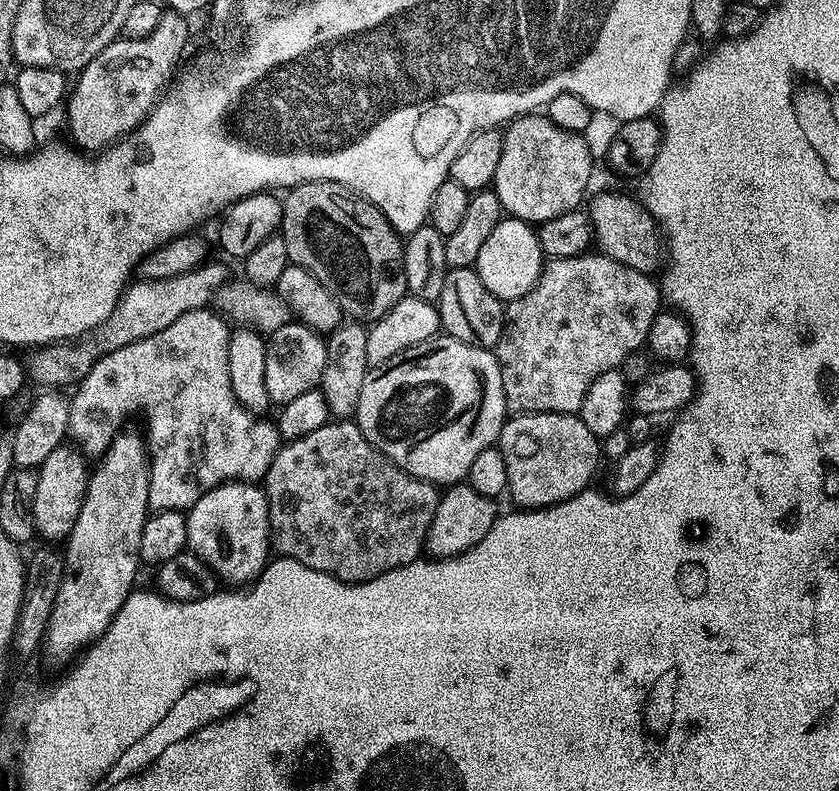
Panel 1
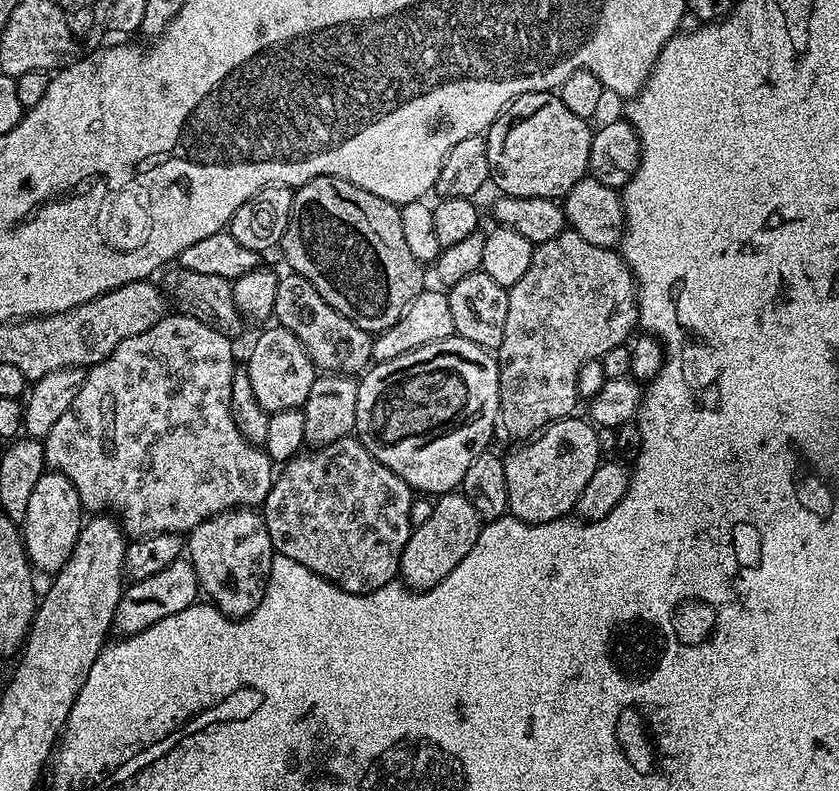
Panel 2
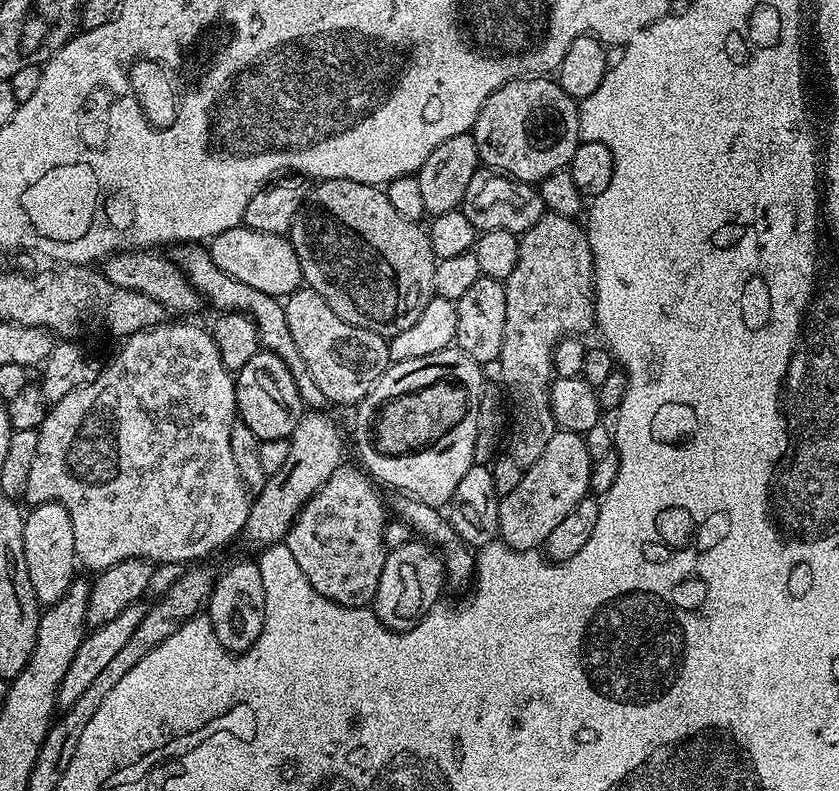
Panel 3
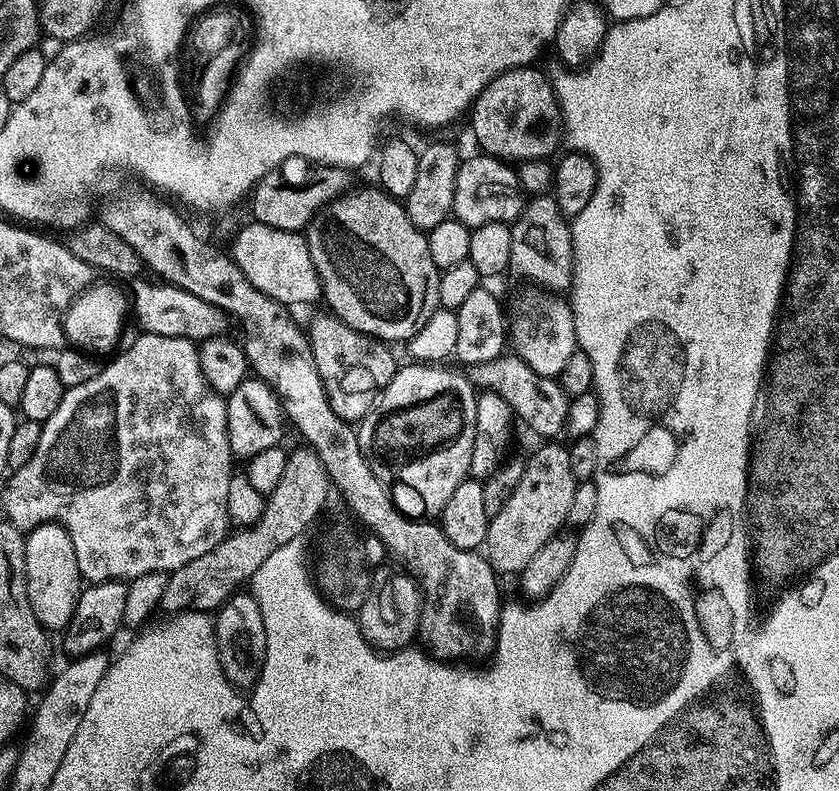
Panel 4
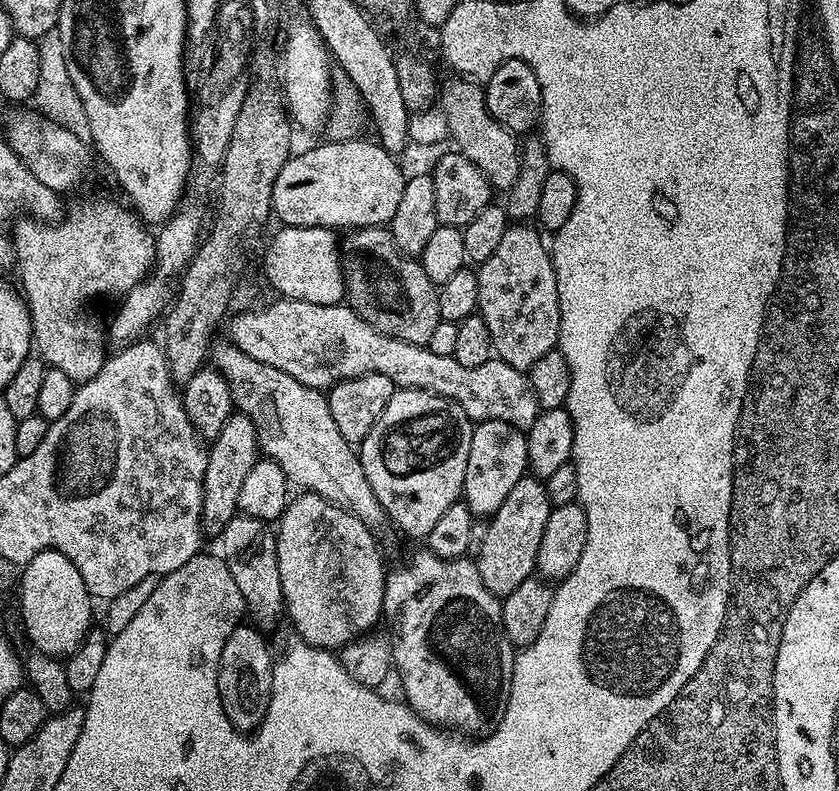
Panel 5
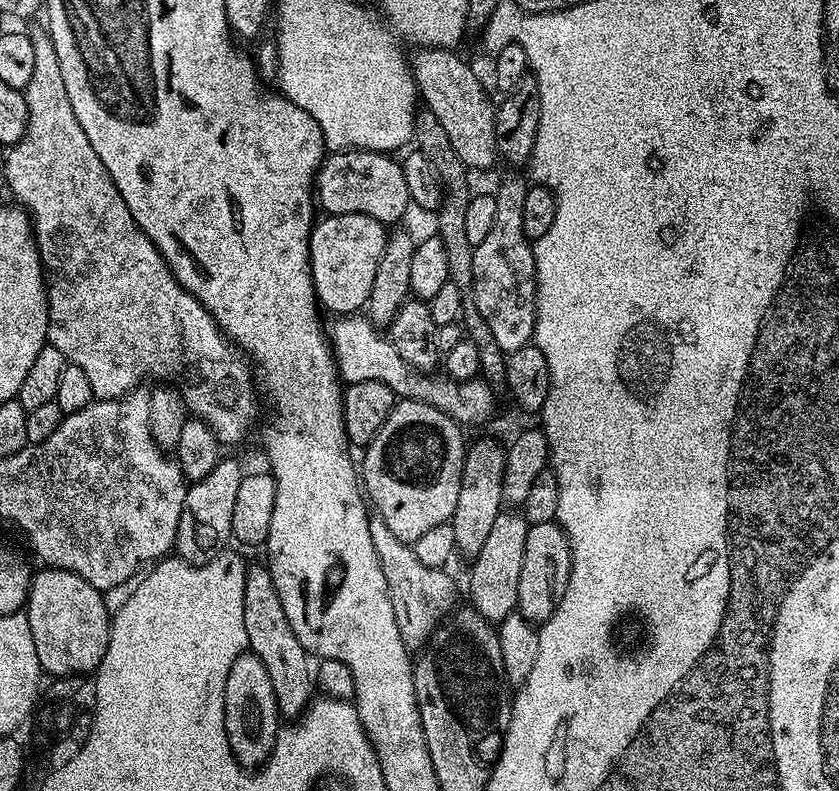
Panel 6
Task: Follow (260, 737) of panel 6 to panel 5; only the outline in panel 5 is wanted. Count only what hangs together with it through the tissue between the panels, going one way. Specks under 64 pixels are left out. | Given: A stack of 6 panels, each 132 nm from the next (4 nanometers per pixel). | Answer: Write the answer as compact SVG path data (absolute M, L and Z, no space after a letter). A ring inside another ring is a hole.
M237 626L226 638L226 644L222 646L222 658L217 668L218 694L222 702L222 710L226 714L226 718L230 718L232 727L237 732L245 734L251 733L259 728L260 723L264 721L264 715L268 709L270 702L270 694L272 693L272 674L274 671L274 652L268 649L268 644L264 641L264 636L259 627L244 628L245 626Z

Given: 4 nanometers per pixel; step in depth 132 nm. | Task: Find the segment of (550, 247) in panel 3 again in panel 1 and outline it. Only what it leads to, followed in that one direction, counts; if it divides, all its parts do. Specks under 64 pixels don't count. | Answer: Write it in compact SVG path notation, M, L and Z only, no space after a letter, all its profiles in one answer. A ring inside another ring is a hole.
M585 254L549 259L535 286L522 298L507 305L502 338L494 349L500 363L504 406L509 413L571 412L579 413L582 398L590 382L606 370L619 368L628 354L648 343L650 322L662 310L662 288L646 272L639 272L603 254Z

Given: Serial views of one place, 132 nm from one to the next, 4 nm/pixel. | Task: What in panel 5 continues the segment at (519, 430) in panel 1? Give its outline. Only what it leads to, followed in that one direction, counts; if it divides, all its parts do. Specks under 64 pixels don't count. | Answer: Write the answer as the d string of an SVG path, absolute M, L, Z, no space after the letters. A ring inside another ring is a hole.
M525 474L503 499L501 506L487 521L484 537L479 537L480 553L474 556L482 582L495 596L506 597L514 586L529 579L536 572L536 559L542 542L542 530L546 530L546 518L550 518L553 502L548 496L543 479Z

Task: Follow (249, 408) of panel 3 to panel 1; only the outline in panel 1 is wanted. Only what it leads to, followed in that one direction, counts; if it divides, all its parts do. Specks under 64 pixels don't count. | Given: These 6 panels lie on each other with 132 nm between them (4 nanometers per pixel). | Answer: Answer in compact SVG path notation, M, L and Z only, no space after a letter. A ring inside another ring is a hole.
M289 322L270 333L266 340L266 391L273 405L282 406L302 394L317 391L327 357L325 337L302 323Z

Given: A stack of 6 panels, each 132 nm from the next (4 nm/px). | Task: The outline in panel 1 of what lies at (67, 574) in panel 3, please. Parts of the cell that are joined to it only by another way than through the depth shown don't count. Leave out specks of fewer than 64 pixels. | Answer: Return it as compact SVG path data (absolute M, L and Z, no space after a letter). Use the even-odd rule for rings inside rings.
M61 446L42 462L38 469L38 490L34 493L34 526L36 527L36 536L44 539L44 542L56 542L52 540L67 541L70 530L74 530L74 522L78 522L78 514L82 510L82 502L86 498L88 489L88 478L90 475L90 466L88 468L84 452L75 447Z

